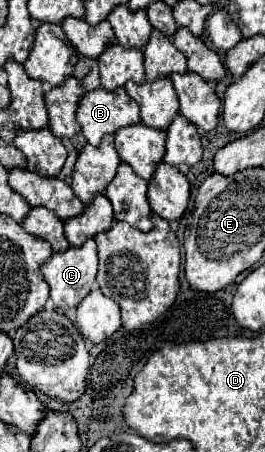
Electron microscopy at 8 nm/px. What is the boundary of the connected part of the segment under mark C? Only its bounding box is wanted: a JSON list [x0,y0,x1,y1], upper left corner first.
[40,240,98,310]

